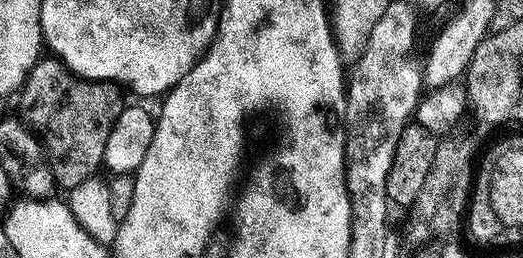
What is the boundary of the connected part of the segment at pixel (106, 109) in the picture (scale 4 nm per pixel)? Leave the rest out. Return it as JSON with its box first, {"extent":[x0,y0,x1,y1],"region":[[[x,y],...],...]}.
{"extent":[20,59,124,191],"region":[[[49,59],[39,60],[38,64],[34,66],[34,69],[26,77],[26,82],[22,84],[20,90],[20,98],[22,97],[22,113],[20,112],[21,120],[25,121],[31,129],[34,130],[41,148],[46,148],[44,152],[45,160],[49,161],[50,169],[54,172],[54,180],[59,186],[63,185],[63,190],[69,191],[76,187],[77,184],[82,183],[89,177],[95,176],[103,168],[102,156],[104,155],[104,143],[108,143],[108,135],[112,131],[112,127],[116,123],[116,119],[120,115],[120,111],[124,108],[124,100],[122,101],[123,90],[119,86],[108,81],[84,81],[73,75],[71,75],[57,60]]]}

